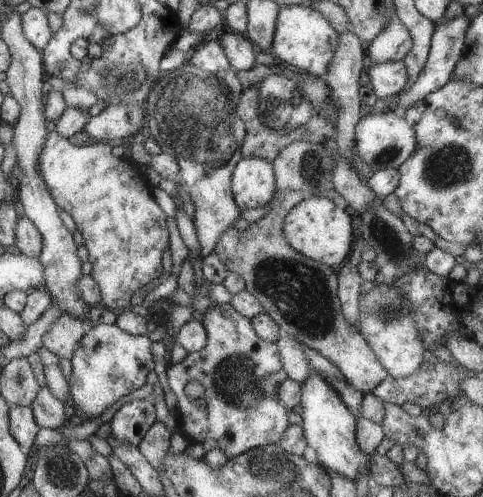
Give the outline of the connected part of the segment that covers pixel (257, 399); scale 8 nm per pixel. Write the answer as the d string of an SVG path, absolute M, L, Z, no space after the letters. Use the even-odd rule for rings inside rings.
M216 304L203 314L203 324L208 332L208 342L196 353L190 353L180 363L170 363L167 366L168 384L176 395L178 408L178 430L184 434L191 444L202 444L206 453L214 448L220 448L228 459L240 456L248 450L262 448L270 444L278 444L282 434L289 426L289 410L280 401L278 392L280 384L287 380L284 364L280 358L277 343L263 340L254 331L250 319L245 318L230 304ZM191 381L197 381L203 386L204 392L197 400L188 397L184 388Z

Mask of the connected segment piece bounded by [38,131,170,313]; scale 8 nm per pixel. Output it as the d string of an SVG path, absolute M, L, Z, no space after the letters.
M57 131L48 132L46 144L38 158L38 170L42 180L46 182L56 205L72 216L84 237L84 245L90 253L92 278L98 282L102 292L100 304L110 311L119 313L131 309L131 299L136 290L141 290L152 281L163 276L163 252L170 246L168 217L156 203L153 196L153 186L138 165L131 159L117 158L112 154L110 144L88 144L88 146L73 146L68 139Z

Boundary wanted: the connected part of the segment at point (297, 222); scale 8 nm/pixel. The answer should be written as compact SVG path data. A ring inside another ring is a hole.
M308 197L294 206L286 216L283 232L286 242L298 254L328 267L338 267L350 258L350 250L353 250L354 228L350 214L325 197Z

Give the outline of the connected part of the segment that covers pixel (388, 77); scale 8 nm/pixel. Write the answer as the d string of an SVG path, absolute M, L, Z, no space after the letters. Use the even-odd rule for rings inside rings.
M403 61L373 63L367 73L380 102L403 92L409 78Z

